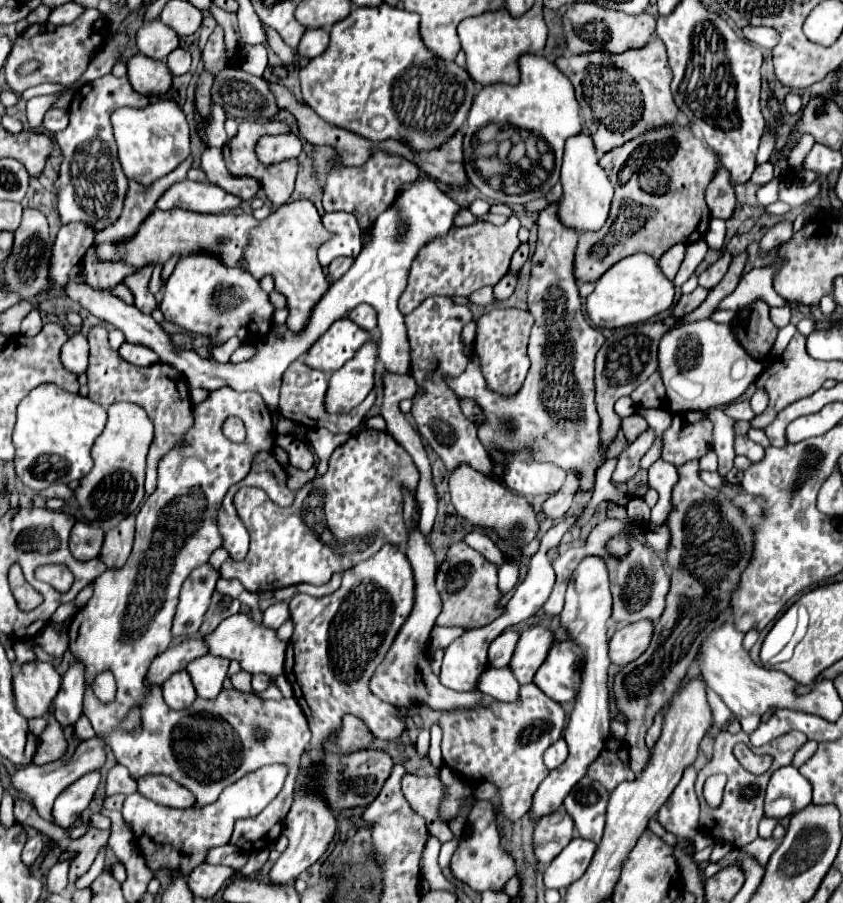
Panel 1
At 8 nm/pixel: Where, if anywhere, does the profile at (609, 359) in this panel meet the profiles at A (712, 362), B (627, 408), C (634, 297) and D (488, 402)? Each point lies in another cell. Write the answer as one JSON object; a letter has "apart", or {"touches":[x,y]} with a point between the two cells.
{"A":{"touches":[658,345]},"B":{"touches":[614,405]},"C":{"touches":[626,326]},"D":{"touches":[595,394]}}

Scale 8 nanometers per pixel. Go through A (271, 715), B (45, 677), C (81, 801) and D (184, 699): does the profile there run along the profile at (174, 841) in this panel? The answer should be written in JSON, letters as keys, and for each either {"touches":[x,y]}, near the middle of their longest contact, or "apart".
{"A":{"touches":[247,774]},"B":"apart","C":"apart","D":"apart"}

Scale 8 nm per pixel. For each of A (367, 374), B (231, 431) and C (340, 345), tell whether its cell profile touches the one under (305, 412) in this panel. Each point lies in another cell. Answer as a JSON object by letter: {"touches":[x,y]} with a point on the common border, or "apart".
{"A":{"touches":[339,412]},"B":"apart","C":{"touches":[314,368]}}

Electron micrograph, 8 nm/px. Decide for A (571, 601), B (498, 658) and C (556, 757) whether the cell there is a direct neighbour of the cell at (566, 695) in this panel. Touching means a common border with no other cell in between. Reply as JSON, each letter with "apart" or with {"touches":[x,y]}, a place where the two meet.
{"A":{"touches":[578,668]},"B":"apart","C":"apart"}

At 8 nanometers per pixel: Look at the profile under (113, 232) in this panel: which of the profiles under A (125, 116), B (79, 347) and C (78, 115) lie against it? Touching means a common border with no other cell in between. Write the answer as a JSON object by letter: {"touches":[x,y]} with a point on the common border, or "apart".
{"A":{"touches":[157,178]},"B":"apart","C":{"touches":[120,211]}}

